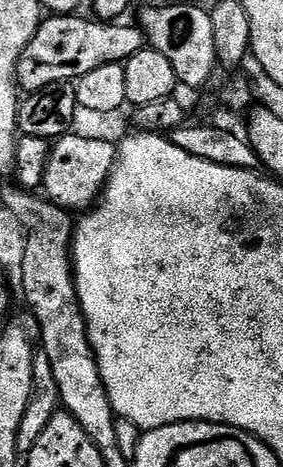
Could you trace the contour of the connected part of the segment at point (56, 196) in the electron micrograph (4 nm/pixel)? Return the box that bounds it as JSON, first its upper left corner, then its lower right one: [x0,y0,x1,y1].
[42,132,117,212]

